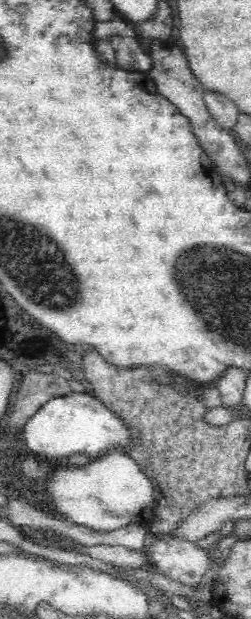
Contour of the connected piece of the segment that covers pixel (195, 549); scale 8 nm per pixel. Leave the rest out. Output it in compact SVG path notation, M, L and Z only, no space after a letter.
M171 535L148 538L144 550L155 572L193 587L199 584L213 564L210 549Z

